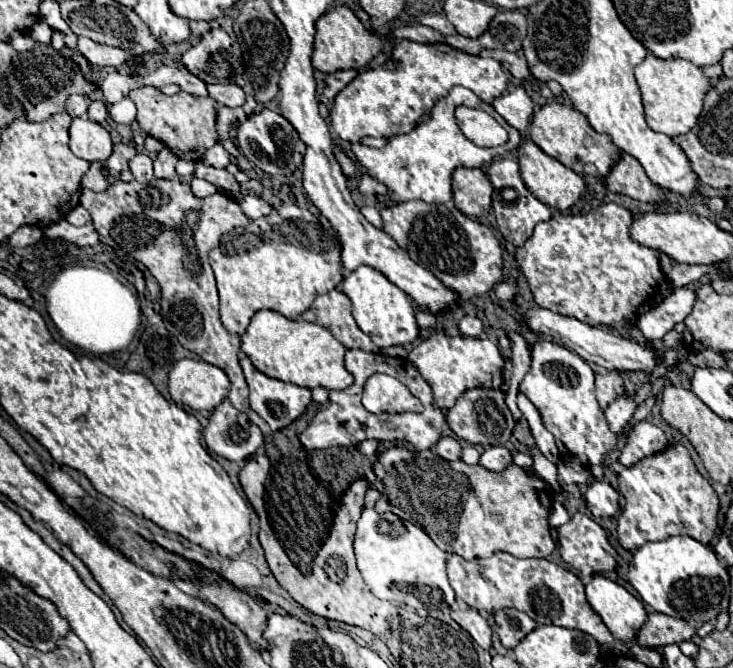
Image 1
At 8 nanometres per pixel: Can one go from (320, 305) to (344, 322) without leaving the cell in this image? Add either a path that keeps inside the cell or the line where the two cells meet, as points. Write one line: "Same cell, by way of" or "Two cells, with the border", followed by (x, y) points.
Same cell, by way of (332, 311)

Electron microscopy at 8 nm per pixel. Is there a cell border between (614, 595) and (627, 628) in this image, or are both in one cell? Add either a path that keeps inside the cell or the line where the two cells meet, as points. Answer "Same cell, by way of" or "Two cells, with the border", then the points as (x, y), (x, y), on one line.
Same cell, by way of (624, 627)

